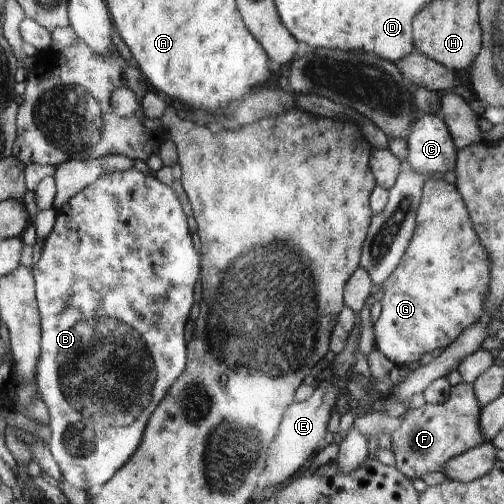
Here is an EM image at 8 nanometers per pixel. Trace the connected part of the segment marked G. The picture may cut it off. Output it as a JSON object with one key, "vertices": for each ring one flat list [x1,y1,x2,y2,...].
{"vertices":[[426,178,423,193,417,208,413,237,402,256,400,264,383,282,384,294,380,316,374,326,375,345,390,362,410,366,424,354,446,348,455,342,468,327,482,319,490,292,490,253,483,247,468,212,466,201,457,186,442,179]]}

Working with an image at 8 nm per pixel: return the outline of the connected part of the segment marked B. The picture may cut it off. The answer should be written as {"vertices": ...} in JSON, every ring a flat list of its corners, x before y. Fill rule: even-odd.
{"vertices":[[135,167,125,171,113,170,98,177,75,194,57,210,52,231,45,239,41,258,32,267,36,268,35,288,40,288,40,312,44,312,44,356,40,357,40,368,35,370,36,392,46,403,50,413,50,448,60,472,63,472,64,487,72,486,94,496,94,488,108,482,138,450,148,418,154,414,159,402,168,389,177,381,186,366,186,342,184,324,194,304,194,284,200,270,200,254,190,240,186,226,186,214,180,208,178,197,171,186,162,183,155,176,147,176]]}

